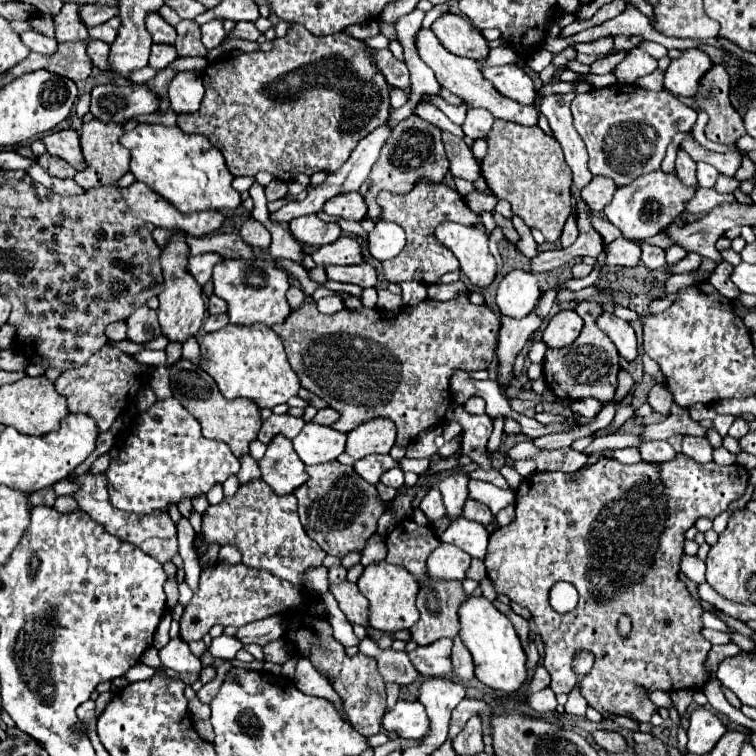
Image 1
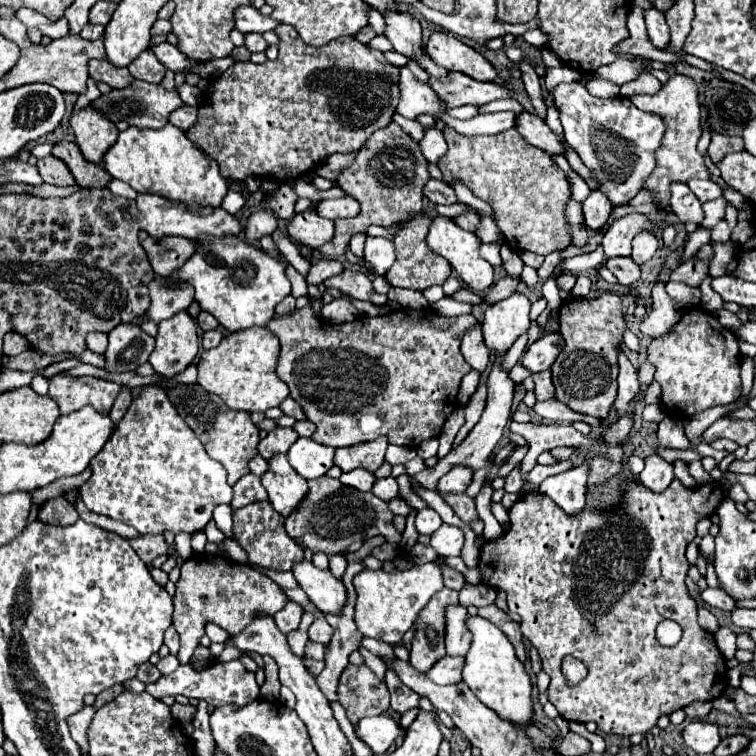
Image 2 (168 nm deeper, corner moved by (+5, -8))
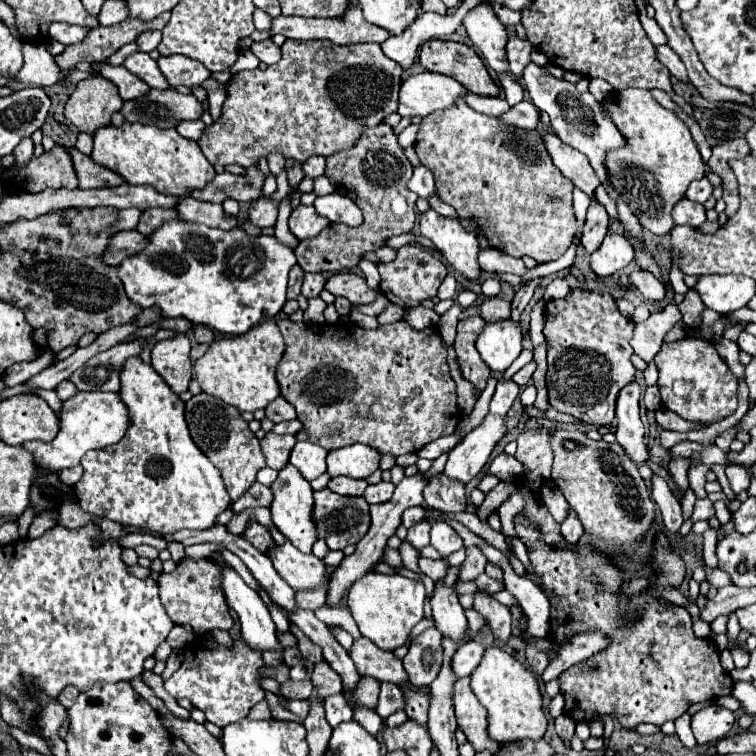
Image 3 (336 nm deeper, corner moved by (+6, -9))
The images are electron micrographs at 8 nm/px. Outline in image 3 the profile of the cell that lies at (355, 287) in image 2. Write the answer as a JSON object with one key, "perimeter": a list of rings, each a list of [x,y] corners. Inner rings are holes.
{"perimeter":[[[334,273],[328,281],[326,281],[326,289],[332,295],[342,295],[346,297],[350,303],[374,303],[376,297],[380,295],[378,289],[370,289],[366,279],[356,275],[356,273]]]}

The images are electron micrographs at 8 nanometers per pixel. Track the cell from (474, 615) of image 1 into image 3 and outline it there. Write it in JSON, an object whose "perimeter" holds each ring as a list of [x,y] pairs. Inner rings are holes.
{"perimeter":[[[486,645],[482,661],[470,675],[472,691],[480,705],[488,711],[488,731],[494,741],[510,743],[518,739],[542,739],[546,731],[546,715],[542,711],[542,695],[536,677],[510,653],[498,645]]]}

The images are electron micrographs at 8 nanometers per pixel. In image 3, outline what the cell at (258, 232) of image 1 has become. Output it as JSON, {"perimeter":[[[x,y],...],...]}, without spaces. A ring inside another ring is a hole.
{"perimeter":[[[260,197],[252,203],[248,211],[248,221],[260,229],[266,229],[266,227],[274,227],[276,215],[278,215],[278,205],[268,197]]]}

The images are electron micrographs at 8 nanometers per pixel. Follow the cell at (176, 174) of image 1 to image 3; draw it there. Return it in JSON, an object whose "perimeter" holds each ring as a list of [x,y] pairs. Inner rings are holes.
{"perimeter":[[[124,123],[122,127],[106,125],[94,133],[94,151],[90,155],[98,165],[112,169],[130,185],[152,185],[156,191],[166,195],[190,195],[196,189],[204,189],[216,175],[214,167],[202,155],[196,141],[190,141],[176,133],[176,129],[158,129],[142,123]]]}

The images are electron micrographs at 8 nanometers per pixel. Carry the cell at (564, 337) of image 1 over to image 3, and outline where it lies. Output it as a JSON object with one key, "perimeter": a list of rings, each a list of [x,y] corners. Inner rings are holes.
{"perimeter":[[[532,359],[532,361],[530,361],[528,365],[524,365],[512,379],[514,379],[520,387],[526,387],[526,383],[532,379],[532,373],[534,373],[534,371],[536,371],[536,361]]]}

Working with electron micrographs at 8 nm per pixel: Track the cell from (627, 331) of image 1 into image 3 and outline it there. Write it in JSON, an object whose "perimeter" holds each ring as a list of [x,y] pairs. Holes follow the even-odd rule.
{"perimeter":[[[628,383],[620,389],[616,401],[616,441],[636,463],[648,459],[648,449],[644,445],[644,427],[638,415],[640,393],[642,391],[638,383]]]}

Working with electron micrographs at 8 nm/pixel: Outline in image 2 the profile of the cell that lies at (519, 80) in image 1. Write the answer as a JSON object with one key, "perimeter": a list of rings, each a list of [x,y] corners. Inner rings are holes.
{"perimeter":[[[451,72],[447,82],[431,76],[427,84],[435,90],[435,94],[445,104],[447,110],[463,104],[483,106],[499,98],[511,98],[511,92],[505,86],[499,86],[495,82],[477,82],[461,72]]]}

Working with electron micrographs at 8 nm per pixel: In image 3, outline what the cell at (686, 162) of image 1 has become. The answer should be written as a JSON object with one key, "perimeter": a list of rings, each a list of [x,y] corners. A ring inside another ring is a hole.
{"perimeter":[[[684,197],[674,205],[672,219],[676,225],[700,227],[706,221],[706,209],[704,209],[704,205],[698,205],[698,203]]]}

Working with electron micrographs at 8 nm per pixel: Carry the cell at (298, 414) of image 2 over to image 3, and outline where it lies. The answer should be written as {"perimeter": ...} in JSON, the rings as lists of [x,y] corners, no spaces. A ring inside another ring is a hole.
{"perimeter":[[[278,397],[266,407],[266,417],[274,423],[292,421],[292,419],[296,419],[296,409],[284,397]]]}

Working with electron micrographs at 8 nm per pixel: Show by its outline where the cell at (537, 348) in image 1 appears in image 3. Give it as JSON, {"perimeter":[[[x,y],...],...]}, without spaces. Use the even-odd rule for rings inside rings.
{"perimeter":[[[502,379],[502,381],[498,381],[496,393],[494,393],[492,403],[490,403],[490,413],[506,417],[506,413],[510,411],[514,399],[518,397],[518,393],[520,393],[520,387],[518,387],[512,379]]]}

